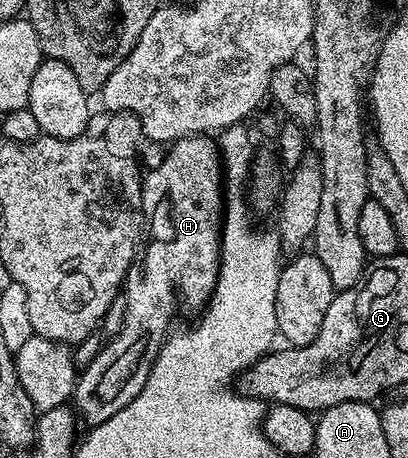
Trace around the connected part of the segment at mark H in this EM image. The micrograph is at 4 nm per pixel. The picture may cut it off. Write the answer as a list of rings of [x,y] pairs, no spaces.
[[[196,135],[194,137],[181,137],[167,149],[167,158],[161,163],[161,167],[150,170],[143,177],[143,220],[145,222],[146,238],[145,244],[142,246],[141,252],[136,256],[135,262],[129,267],[125,288],[122,290],[121,296],[125,299],[125,323],[121,323],[121,331],[116,337],[110,338],[106,343],[107,346],[88,363],[82,366],[81,372],[75,378],[75,392],[73,394],[73,408],[80,418],[83,417],[88,421],[88,426],[94,427],[105,423],[105,419],[109,419],[113,415],[117,415],[117,411],[121,411],[121,407],[125,407],[129,403],[133,403],[133,399],[137,399],[137,395],[141,395],[141,387],[145,387],[145,383],[149,379],[149,371],[153,367],[153,363],[157,359],[159,349],[169,336],[169,330],[172,328],[171,316],[175,313],[175,308],[179,305],[179,293],[187,301],[206,302],[210,298],[211,293],[215,290],[215,279],[219,276],[219,246],[221,244],[221,218],[225,213],[225,174],[223,172],[223,163],[218,144],[210,136]]]

